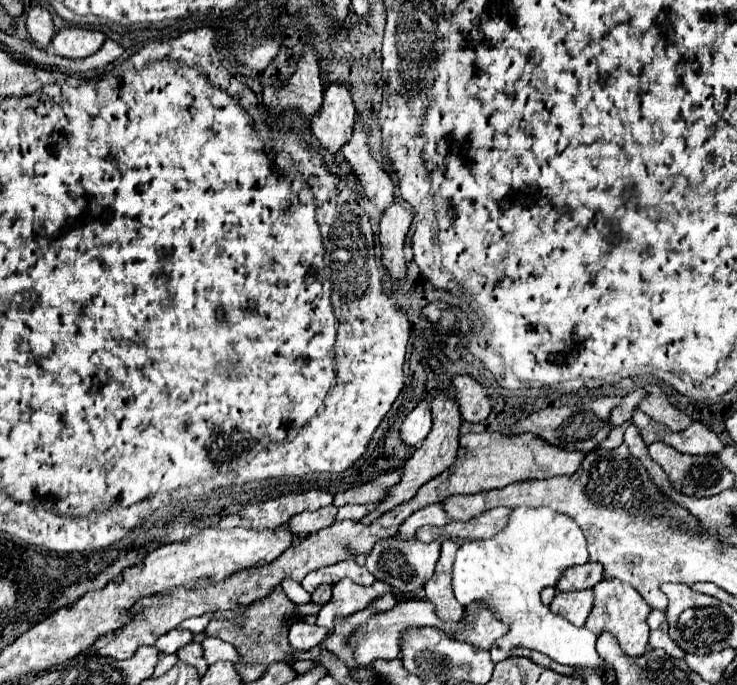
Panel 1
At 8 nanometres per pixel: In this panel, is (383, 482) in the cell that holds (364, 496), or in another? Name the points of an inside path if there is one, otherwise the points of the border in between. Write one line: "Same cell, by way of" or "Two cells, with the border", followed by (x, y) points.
Same cell, by way of (372, 489)

